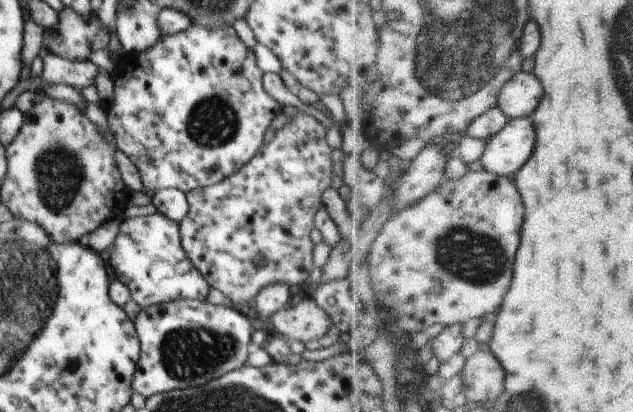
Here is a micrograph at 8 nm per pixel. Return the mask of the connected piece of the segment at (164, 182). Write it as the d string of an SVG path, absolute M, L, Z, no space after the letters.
M191 25L188 29L175 34L161 35L160 39L150 49L133 53L126 58L122 57L119 66L115 67L110 73L114 82L114 97L112 97L108 106L105 106L105 110L107 112L108 127L110 127L110 131L116 139L116 148L125 153L138 168L140 179L151 194L166 188L176 188L188 193L194 191L194 189L210 187L230 177L233 173L240 171L256 155L256 151L264 143L264 135L266 135L270 123L277 114L282 112L283 106L286 105L274 101L266 93L262 83L263 74L262 70L256 65L254 51L244 45L233 25L224 25L224 28L220 27L214 30L200 25Z

